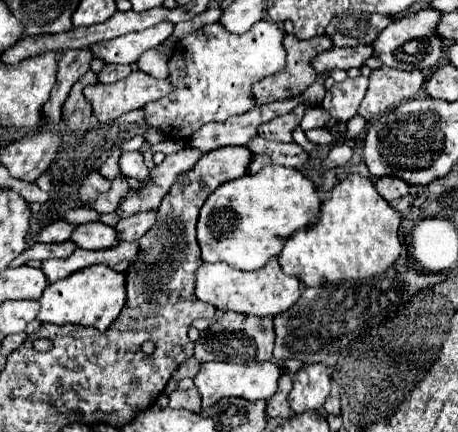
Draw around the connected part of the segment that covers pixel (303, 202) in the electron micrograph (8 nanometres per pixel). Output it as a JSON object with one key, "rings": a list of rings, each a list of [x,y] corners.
{"rings":[[[265,167],[255,175],[243,175],[235,181],[229,181],[217,191],[213,191],[205,205],[199,211],[197,221],[197,241],[203,253],[203,261],[215,263],[225,261],[239,271],[257,271],[265,267],[271,257],[277,257],[285,245],[285,241],[299,229],[313,227],[321,217],[321,195],[319,189],[307,179],[301,171],[293,167]]]}

